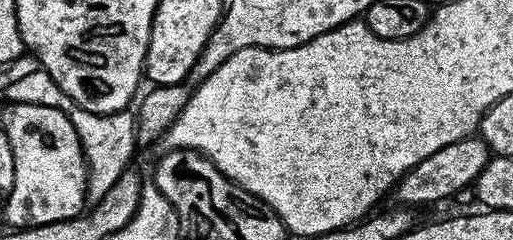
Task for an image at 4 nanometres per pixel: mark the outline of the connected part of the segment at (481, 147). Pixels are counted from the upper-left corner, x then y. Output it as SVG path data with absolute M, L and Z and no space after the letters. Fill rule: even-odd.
M480 136L456 140L440 148L440 152L432 152L428 160L420 160L420 164L416 164L414 170L408 171L399 180L392 191L393 197L398 197L402 201L399 203L406 208L419 208L418 206L426 206L429 202L442 202L445 198L453 199L458 190L471 185L478 179L484 164L488 164L491 156L486 141Z

